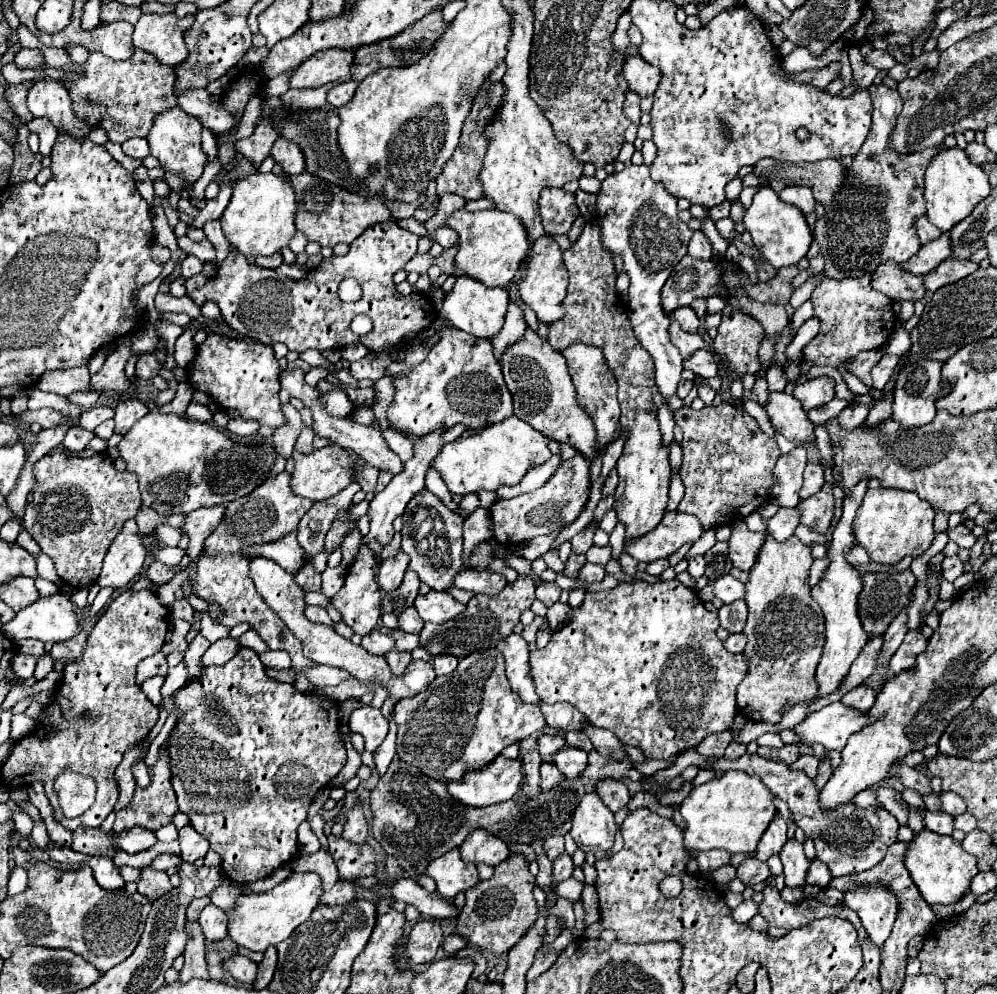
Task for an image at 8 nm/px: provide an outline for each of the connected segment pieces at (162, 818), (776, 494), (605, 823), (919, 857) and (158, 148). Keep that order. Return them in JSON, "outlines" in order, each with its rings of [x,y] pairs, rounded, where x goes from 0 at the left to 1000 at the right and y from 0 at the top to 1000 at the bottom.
{"outlines":[[[[165,749],[159,754],[157,768],[149,772],[149,780],[151,780],[151,788],[147,792],[139,792],[139,790],[135,792],[131,812],[125,812],[123,816],[117,816],[113,838],[129,836],[129,832],[145,832],[145,834],[157,836],[163,830],[170,830],[174,826],[174,822],[180,814],[178,814],[176,796],[172,792],[172,772],[170,772],[170,764],[168,764],[168,758],[165,758]]],[[[797,450],[791,458],[781,460],[775,472],[777,490],[773,494],[773,500],[783,510],[799,510],[807,466],[809,466],[809,454],[805,450]]],[[[599,798],[585,800],[583,808],[575,818],[573,842],[579,852],[589,856],[609,856],[615,852],[617,842],[617,826],[611,812],[605,810]]],[[[924,836],[922,840],[918,840],[918,844],[912,850],[912,856],[908,860],[908,872],[914,878],[914,884],[918,886],[924,902],[932,908],[932,910],[954,910],[960,908],[974,892],[974,884],[978,882],[978,878],[982,878],[980,874],[980,864],[976,860],[972,860],[964,848],[956,846],[956,842],[952,840],[942,840],[936,836]]],[[[174,108],[161,116],[155,118],[155,126],[147,138],[149,142],[149,154],[159,162],[159,166],[176,176],[184,176],[186,188],[192,192],[196,182],[204,176],[204,168],[208,162],[208,156],[202,152],[202,132],[204,128],[200,122],[180,108]]]]}

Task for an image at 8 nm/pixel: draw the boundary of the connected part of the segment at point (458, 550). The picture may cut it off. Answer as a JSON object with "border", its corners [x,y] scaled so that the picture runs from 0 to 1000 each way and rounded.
{"border":[[[422,494],[416,498],[408,514],[404,516],[404,554],[410,558],[412,566],[410,572],[414,572],[420,582],[430,589],[430,593],[436,595],[448,595],[454,591],[454,580],[464,572],[464,522],[456,518],[452,512],[448,512],[434,496]]]}

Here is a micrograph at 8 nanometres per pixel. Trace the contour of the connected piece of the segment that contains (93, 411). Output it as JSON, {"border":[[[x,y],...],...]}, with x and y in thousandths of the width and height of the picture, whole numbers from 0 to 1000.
{"border":[[[105,407],[91,409],[91,411],[83,413],[83,418],[79,420],[81,430],[87,432],[87,434],[93,434],[99,426],[103,426],[103,424],[107,424],[107,422],[113,422],[113,411],[111,411],[111,409],[105,409]]]}

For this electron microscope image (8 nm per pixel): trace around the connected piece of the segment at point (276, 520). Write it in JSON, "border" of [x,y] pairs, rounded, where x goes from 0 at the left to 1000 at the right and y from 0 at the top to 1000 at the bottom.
{"border":[[[284,474],[262,486],[248,500],[236,502],[226,508],[224,526],[220,526],[220,530],[210,538],[210,542],[206,542],[204,560],[199,565],[198,582],[196,587],[191,584],[191,588],[197,600],[202,601],[204,605],[220,609],[220,627],[228,631],[248,627],[254,635],[258,635],[258,639],[268,647],[270,653],[288,655],[296,673],[308,673],[314,669],[314,665],[304,661],[304,649],[300,647],[300,643],[296,643],[296,639],[286,631],[286,627],[276,619],[276,615],[266,611],[264,601],[256,597],[256,589],[250,580],[250,564],[256,562],[256,558],[244,556],[244,550],[274,546],[294,536],[298,532],[300,522],[314,510],[310,502],[292,498],[290,484],[292,478]]]}

